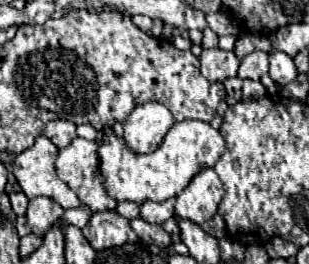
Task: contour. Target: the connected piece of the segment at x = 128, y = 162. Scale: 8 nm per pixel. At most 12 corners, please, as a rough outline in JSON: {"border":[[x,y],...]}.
{"border":[[203,121],[175,123],[149,155],[111,129],[99,143],[117,201],[165,201],[209,169],[225,139]]}

